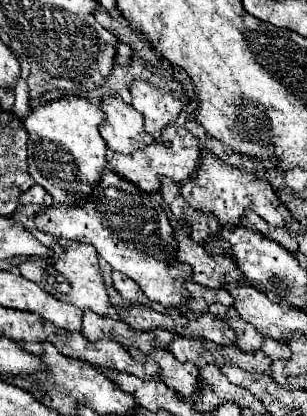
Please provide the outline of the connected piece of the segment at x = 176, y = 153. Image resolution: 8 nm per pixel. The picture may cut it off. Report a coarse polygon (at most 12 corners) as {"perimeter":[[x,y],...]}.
{"perimeter":[[172,123],[164,137],[108,167],[144,191],[160,177],[186,183],[200,167],[200,143]]}

